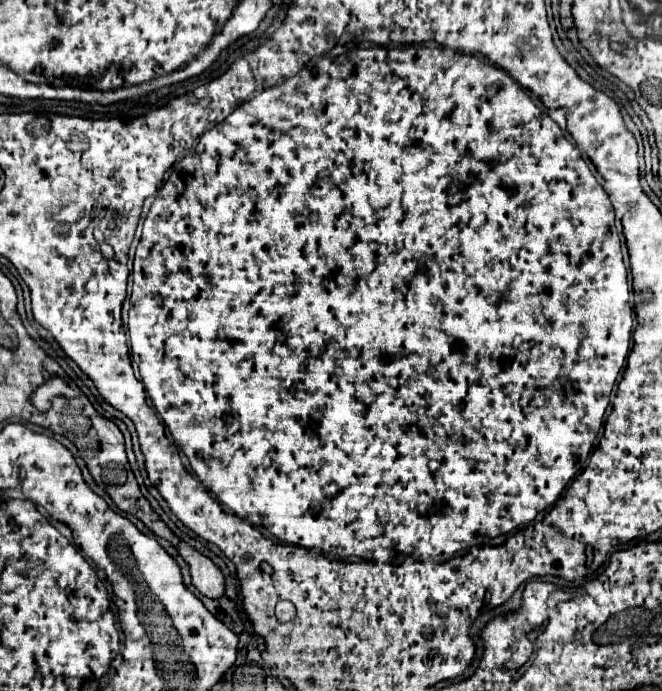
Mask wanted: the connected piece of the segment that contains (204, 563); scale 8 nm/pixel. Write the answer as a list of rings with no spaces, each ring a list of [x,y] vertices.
[[[182,541],[176,545],[176,549],[190,567],[192,585],[206,597],[214,597],[214,599],[222,597],[224,595],[222,571],[208,557],[204,557],[194,547],[190,547],[190,545],[182,543]]]

